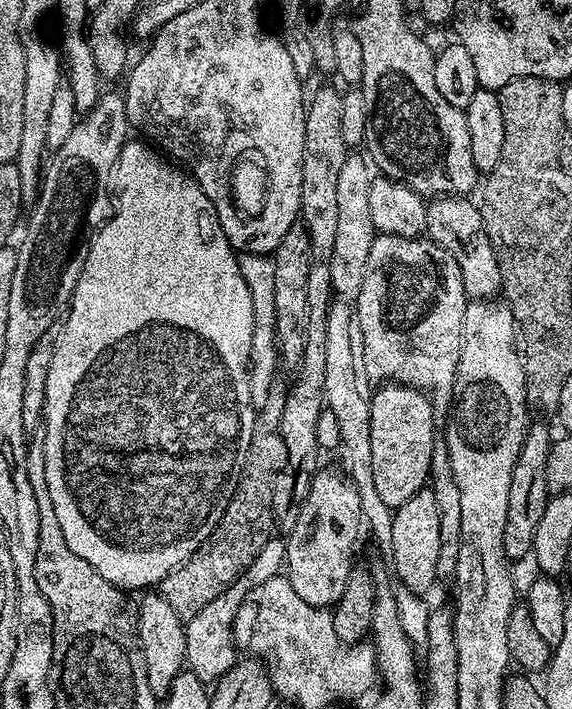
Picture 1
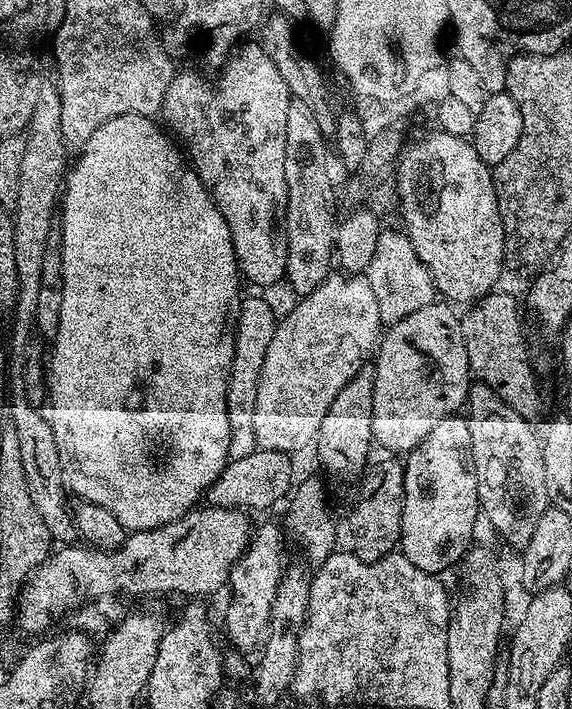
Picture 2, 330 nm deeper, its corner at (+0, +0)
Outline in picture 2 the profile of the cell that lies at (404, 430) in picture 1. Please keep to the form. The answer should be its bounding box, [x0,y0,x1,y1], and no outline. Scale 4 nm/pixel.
[371,302,470,454]

